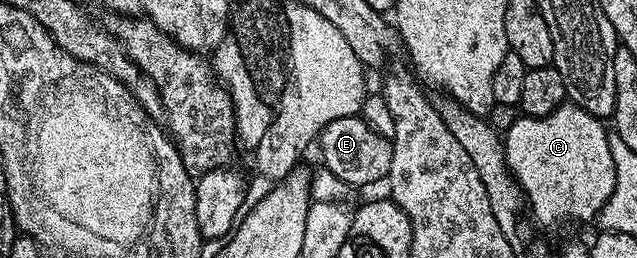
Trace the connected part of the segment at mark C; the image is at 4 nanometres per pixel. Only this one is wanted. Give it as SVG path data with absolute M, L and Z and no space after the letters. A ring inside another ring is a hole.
M564 104L543 118L518 119L504 130L506 163L520 188L526 193L529 213L539 227L550 226L553 222L566 222L569 218L579 218L586 222L597 219L598 211L604 208L616 186L616 168L612 160L610 134L604 127L603 119L590 114L584 108Z

